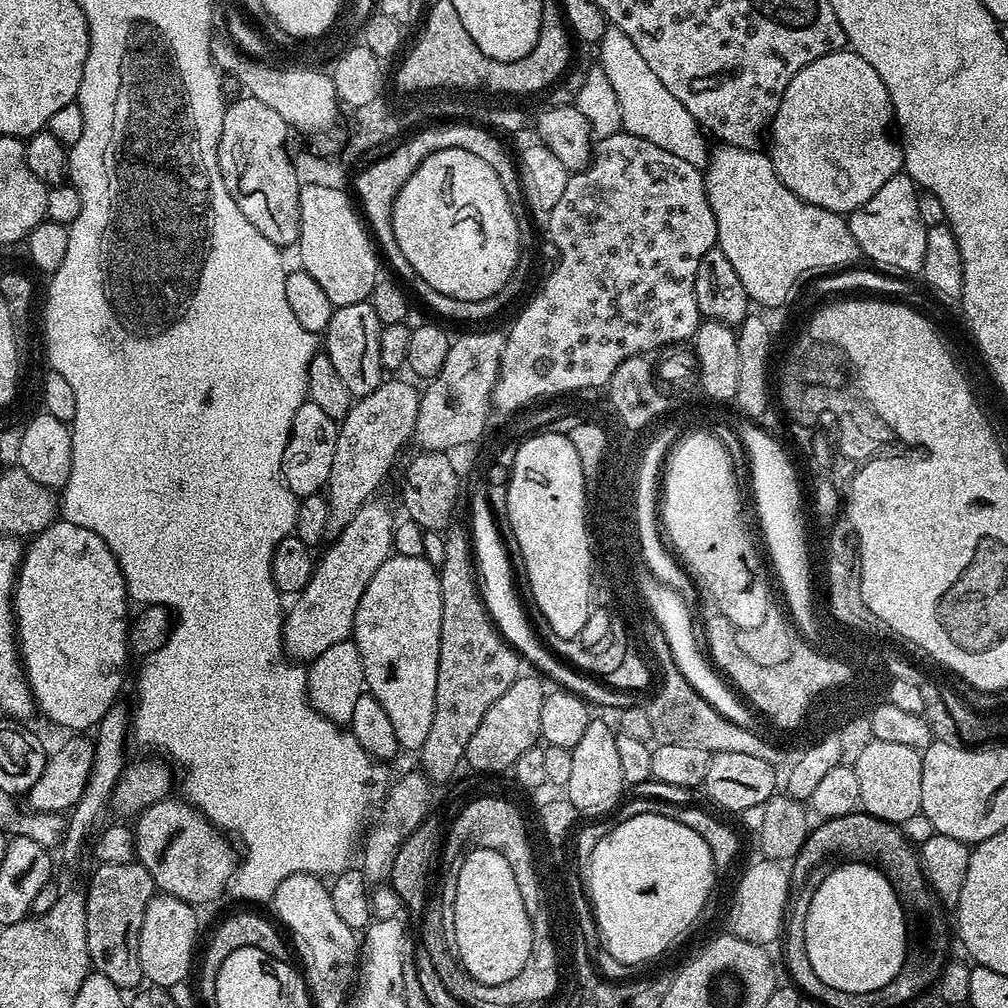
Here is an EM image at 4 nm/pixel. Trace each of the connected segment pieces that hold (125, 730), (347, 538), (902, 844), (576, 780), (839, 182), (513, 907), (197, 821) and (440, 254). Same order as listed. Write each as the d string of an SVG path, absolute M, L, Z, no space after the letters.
M117 700L112 704L110 710L103 715L103 718L97 724L94 732L95 758L92 763L90 778L87 779L86 789L82 792L82 798L69 811L68 819L65 825L64 839L60 843L62 850L62 860L70 868L80 862L82 848L86 836L91 832L96 824L96 820L107 809L114 786L118 778L124 772L126 759L124 760L124 740L130 734L130 710L125 706L122 700Z
M373 498L350 518L350 524L338 538L327 545L328 549L324 552L324 557L315 561L312 569L312 577L308 585L295 597L292 609L287 609L284 617L284 638L282 648L293 661L311 662L316 657L321 656L330 646L338 642L349 639L352 635L354 626L354 614L358 614L358 602L362 602L362 594L366 594L366 586L370 578L374 578L378 566L386 562L386 558L393 555L392 550L392 529L394 519L392 512L384 504L379 504L379 499Z
M862 810L851 812L849 815L829 817L820 824L811 829L802 850L791 863L789 881L793 887L798 888L805 885L809 881L810 875L818 868L816 866L822 860L838 852L852 854L854 856L851 857L854 858L878 860L876 862L881 869L896 881L897 893L906 900L913 898L915 905L920 905L929 896L930 892L920 865L919 855L913 845L905 839L903 831L897 825L876 819Z
M589 719L578 746L572 749L570 782L566 789L567 799L580 814L586 812L608 812L621 803L620 795L626 791L622 778L622 765L618 758L616 732L604 720Z
M851 50L826 54L822 58L810 62L805 68L798 70L798 74L794 74L790 78L790 86L786 86L786 94L782 94L778 114L772 120L770 144L771 140L772 165L780 181L791 192L798 194L798 198L802 198L807 204L813 204L822 210L830 210L841 214L852 212L858 206L870 202L870 198L874 198L874 194L878 194L878 190L882 190L882 186L886 186L886 182L890 182L890 178L901 175L904 166L904 154L901 145L894 139L894 113L890 102L890 94L886 90L886 82L882 82L882 78L878 78L878 70L874 70L874 66L870 66L870 62L866 62L866 58L862 58L858 53Z
M473 847L459 861L453 912L455 955L465 972L478 983L498 986L510 982L534 956L534 927L523 905L518 882L514 882L514 870L493 849Z
M165 798L154 802L149 808L143 808L135 817L134 839L136 842L136 860L154 878L157 889L165 896L177 896L187 904L201 906L219 898L229 891L238 867L238 852L232 849L227 835L216 828L198 809L183 799Z
M463 147L438 150L420 162L417 169L406 178L405 184L397 190L397 196L393 202L392 222L398 250L402 250L406 262L410 262L410 266L416 272L416 279L434 286L434 290L438 290L438 294L446 294L452 300L485 300L499 294L506 286L522 251L522 245L520 245L522 231L518 228L518 222L515 221L514 210L510 210L506 190L502 190L502 182L498 178L495 167L485 157L474 154Z

